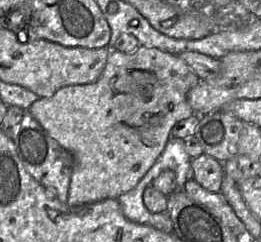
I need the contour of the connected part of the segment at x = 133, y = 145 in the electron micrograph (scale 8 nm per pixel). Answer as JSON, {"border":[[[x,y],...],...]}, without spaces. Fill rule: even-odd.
{"border":[[[141,46],[130,53],[111,48],[105,67],[95,82],[65,86],[51,97],[33,102],[27,112],[73,158],[66,204],[80,206],[117,199],[134,189],[163,152],[174,125],[194,114],[187,94],[199,82],[198,76],[178,55]]]}

